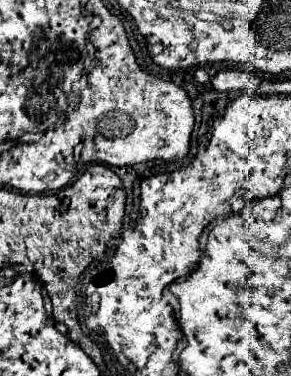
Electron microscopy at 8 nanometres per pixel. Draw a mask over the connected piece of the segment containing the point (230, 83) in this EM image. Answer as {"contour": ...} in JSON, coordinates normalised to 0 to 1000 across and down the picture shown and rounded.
{"contour":[[[773,184],[753,189],[732,215],[725,215],[739,242],[814,242],[814,237],[849,237],[863,247],[890,242],[897,210],[876,194],[849,194],[849,189],[801,189],[801,184]]]}

